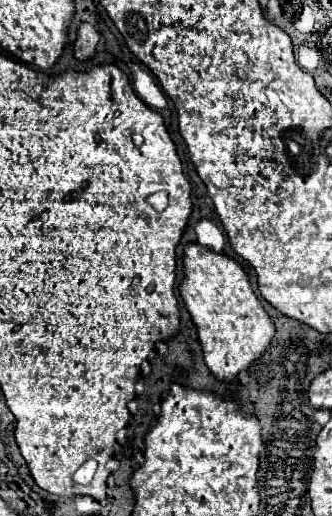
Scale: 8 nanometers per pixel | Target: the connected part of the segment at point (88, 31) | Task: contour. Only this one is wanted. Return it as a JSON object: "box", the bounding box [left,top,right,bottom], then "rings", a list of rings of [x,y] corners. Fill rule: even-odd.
{"box":[74,23,98,61],"rings":[[[80,23],[78,33],[76,33],[76,41],[74,41],[74,57],[84,61],[90,59],[96,51],[98,45],[98,31],[92,23]]]}

